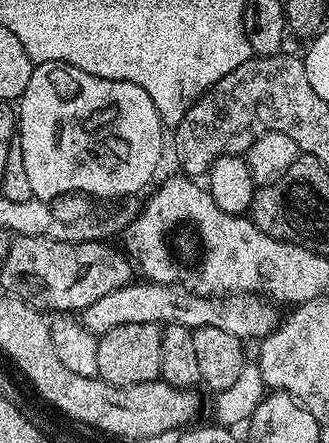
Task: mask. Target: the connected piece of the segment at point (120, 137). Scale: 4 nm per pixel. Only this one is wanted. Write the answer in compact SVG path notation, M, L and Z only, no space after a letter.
M59 61L35 64L30 77L30 85L26 85L26 93L18 100L18 141L22 145L22 161L26 164L26 174L30 180L32 194L38 199L51 200L62 195L79 193L95 197L100 201L108 201L106 199L120 199L123 195L132 195L135 191L142 190L147 183L151 184L154 180L154 169L157 168L163 145L166 142L164 134L166 134L166 128L164 120L160 118L160 111L154 105L154 101L150 101L150 93L146 93L142 85L134 85L130 81L94 77L86 73L86 69L78 69L74 65L66 65Z

